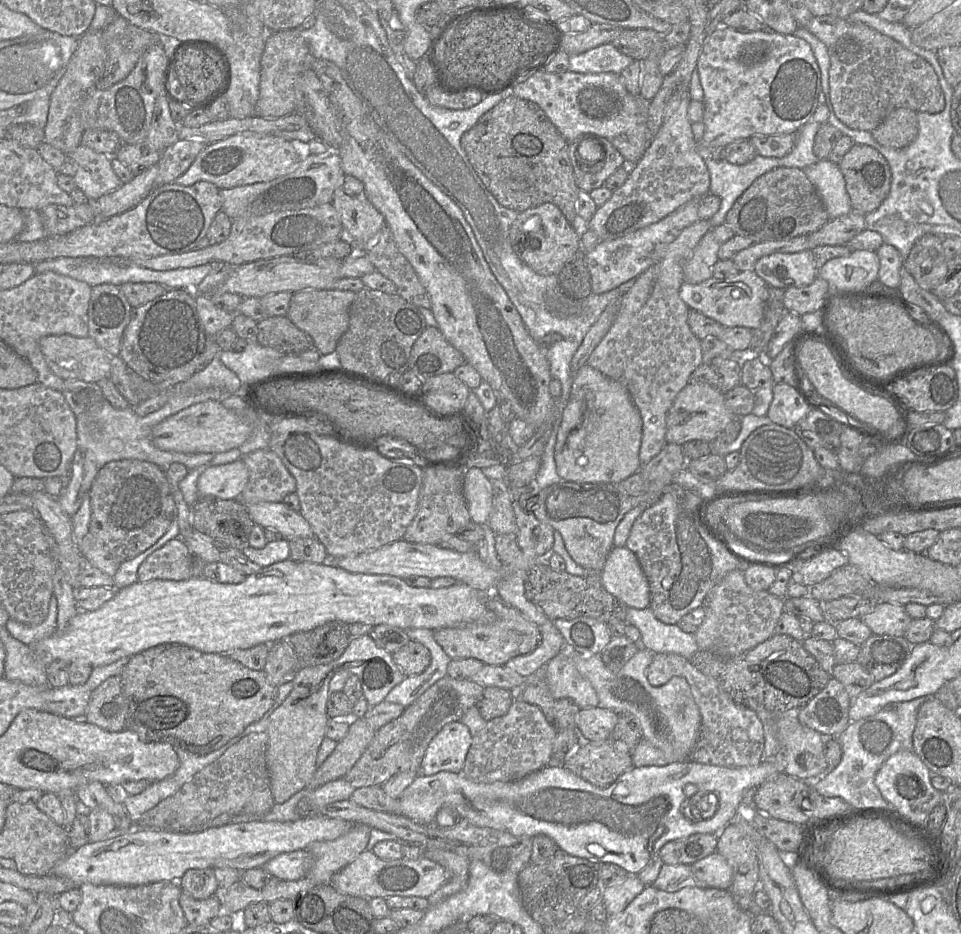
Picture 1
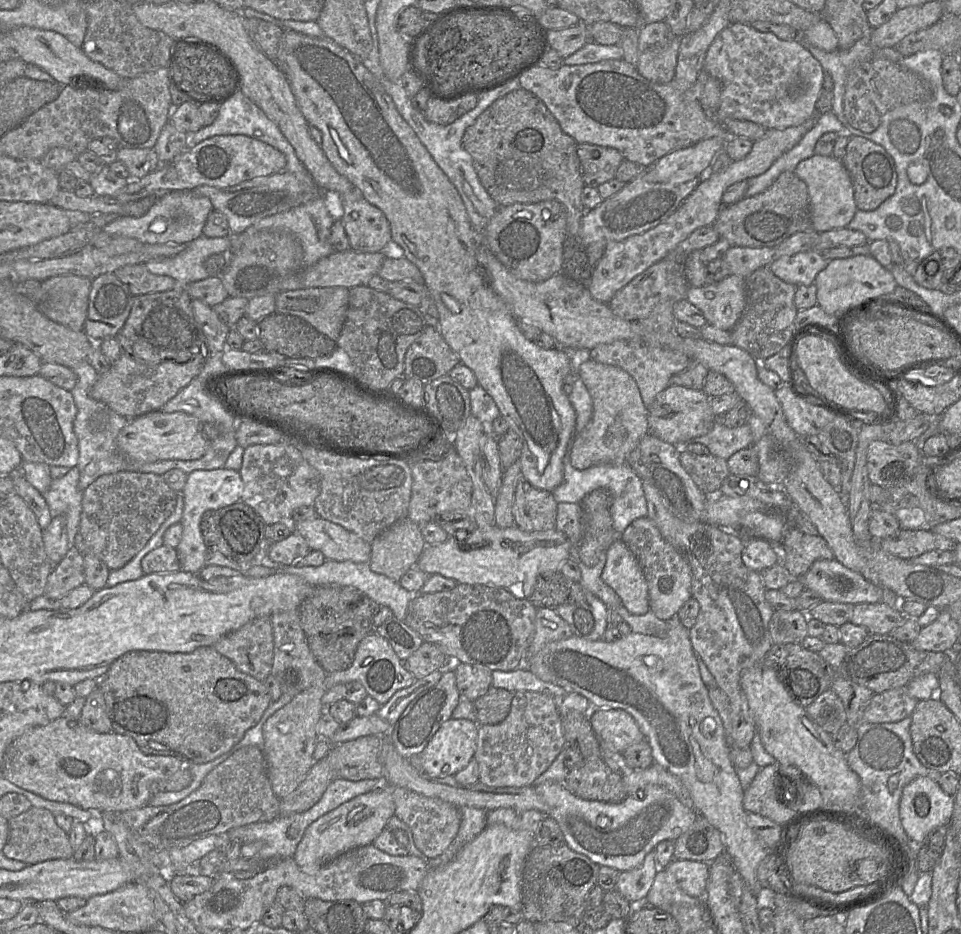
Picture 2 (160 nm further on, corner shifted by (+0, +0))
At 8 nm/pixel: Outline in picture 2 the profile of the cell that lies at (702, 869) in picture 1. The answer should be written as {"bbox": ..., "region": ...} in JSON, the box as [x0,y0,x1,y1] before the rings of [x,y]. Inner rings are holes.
{"bbox":[665,859,710,900],"region":[[[674,859],[665,870],[675,877],[678,886],[687,895],[704,900],[710,874],[709,863]]]}

